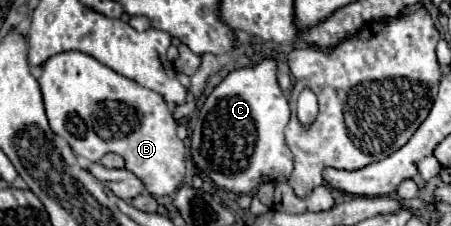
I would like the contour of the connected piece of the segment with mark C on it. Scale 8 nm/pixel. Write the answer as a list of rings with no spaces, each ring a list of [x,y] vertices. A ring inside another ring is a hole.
[[[266,57],[252,67],[240,67],[228,73],[228,77],[208,95],[204,107],[198,113],[196,127],[192,131],[192,157],[196,169],[208,175],[216,185],[222,185],[234,193],[250,193],[260,183],[274,181],[278,177],[290,177],[294,167],[292,151],[284,141],[284,127],[288,125],[288,99],[282,95],[282,89],[276,79],[278,67],[276,59]]]

